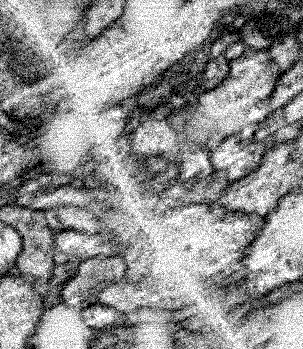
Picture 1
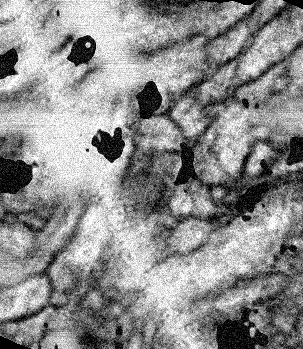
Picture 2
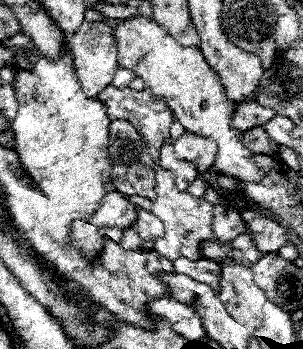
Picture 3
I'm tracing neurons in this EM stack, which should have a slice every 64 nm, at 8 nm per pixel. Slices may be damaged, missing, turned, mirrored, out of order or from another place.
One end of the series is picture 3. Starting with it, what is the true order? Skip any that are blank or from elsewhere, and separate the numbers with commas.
3, 2, 1

